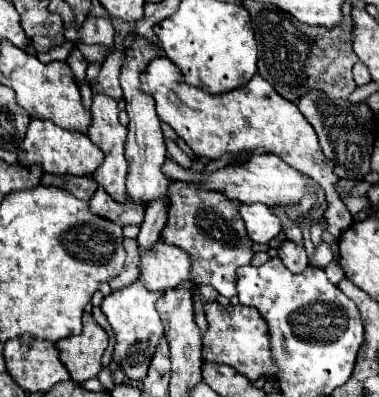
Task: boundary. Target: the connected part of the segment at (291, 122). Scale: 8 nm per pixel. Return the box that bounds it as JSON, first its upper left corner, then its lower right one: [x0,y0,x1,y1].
[141,58,339,198]

